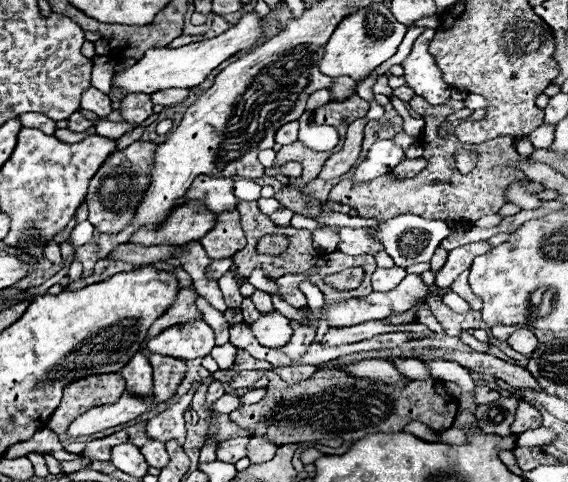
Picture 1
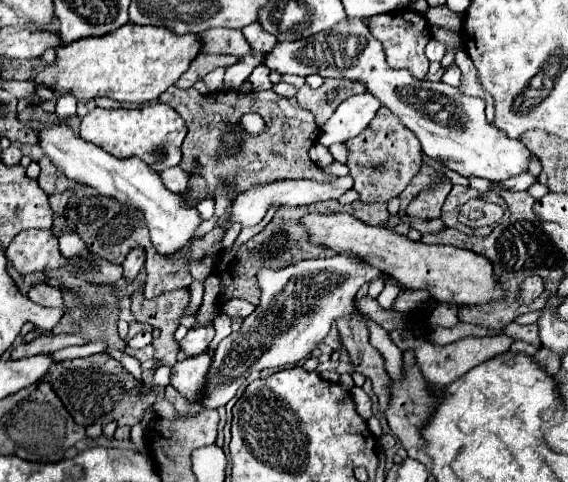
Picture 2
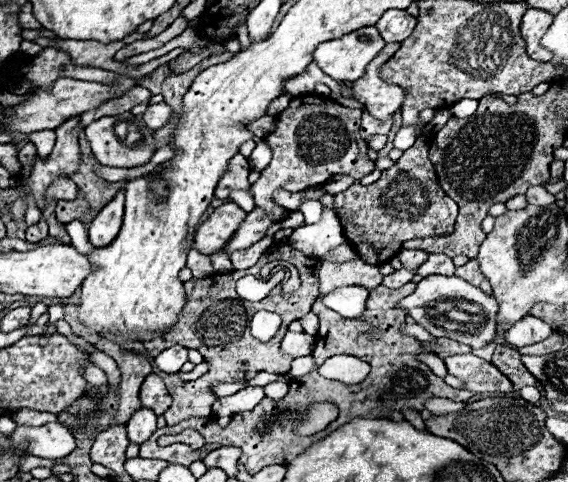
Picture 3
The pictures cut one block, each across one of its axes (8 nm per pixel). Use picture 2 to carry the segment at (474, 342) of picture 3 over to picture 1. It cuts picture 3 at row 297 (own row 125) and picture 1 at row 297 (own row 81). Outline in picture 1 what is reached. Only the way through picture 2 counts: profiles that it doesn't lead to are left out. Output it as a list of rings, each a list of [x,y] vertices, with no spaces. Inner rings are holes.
[[[408,274],[392,292],[370,292],[368,296],[362,296],[362,298],[348,298],[342,302],[324,302],[322,314],[328,320],[328,328],[344,328],[344,326],[352,326],[352,324],[370,322],[370,320],[382,320],[384,316],[390,316],[392,312],[404,312],[404,310],[412,308],[412,304],[416,304],[418,298],[426,300],[432,294],[436,294],[436,292],[432,292],[422,282],[420,276]]]

